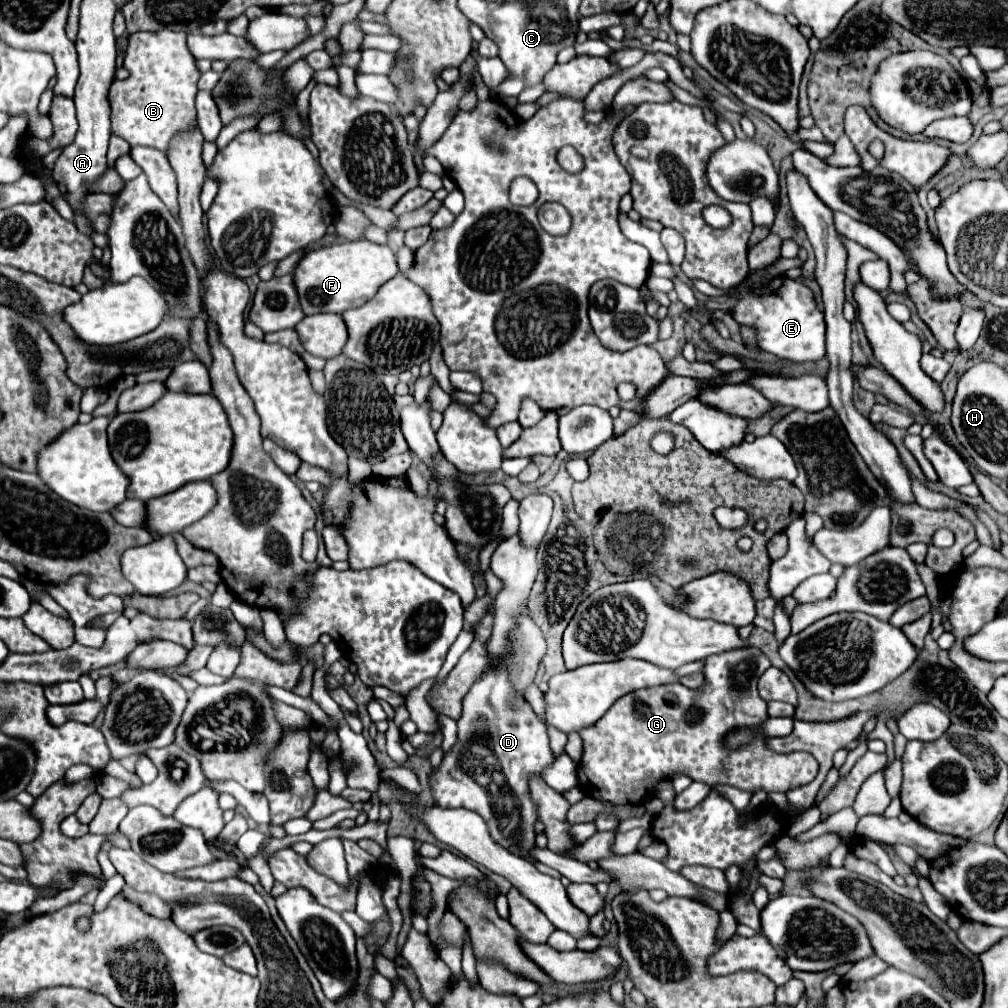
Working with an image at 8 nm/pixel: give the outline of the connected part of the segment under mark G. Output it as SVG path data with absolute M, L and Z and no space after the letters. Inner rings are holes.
M756 648L732 650L704 660L704 686L690 690L676 684L662 684L658 688L640 688L638 692L628 692L618 698L614 706L590 728L580 730L584 740L584 756L578 766L580 788L592 798L600 798L612 804L642 804L654 796L656 784L672 774L684 772L692 780L706 784L732 784L748 792L766 790L766 792L786 792L788 788L802 786L814 780L816 760L810 754L778 754L766 748L767 738L756 738L750 744L739 748L739 764L736 752L730 752L722 746L726 732L738 726L756 726L768 718L766 702L758 696L756 682L760 674L770 668L770 660Z

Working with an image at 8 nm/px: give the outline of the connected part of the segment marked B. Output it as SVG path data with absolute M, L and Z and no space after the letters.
M160 30L160 32L130 34L124 68L128 70L128 78L114 80L108 94L108 100L112 106L112 134L124 138L130 146L152 146L164 152L168 148L170 138L176 132L184 130L188 124L194 124L196 120L194 96L198 92L196 82L200 78L200 72L194 64L194 56L186 48L186 32Z

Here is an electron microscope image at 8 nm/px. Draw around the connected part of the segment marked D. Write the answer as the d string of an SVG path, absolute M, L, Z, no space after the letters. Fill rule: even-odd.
M518 536L504 540L490 560L492 572L502 580L502 590L494 600L494 624L486 642L490 666L474 682L462 700L462 716L456 720L458 736L450 752L444 754L438 770L430 774L434 804L442 808L468 808L478 812L488 824L496 844L530 862L530 850L536 846L534 824L538 806L530 796L530 776L542 776L552 766L548 726L532 710L526 698L510 682L508 666L512 656L512 630L524 616L524 606L538 574L536 550L522 548Z

